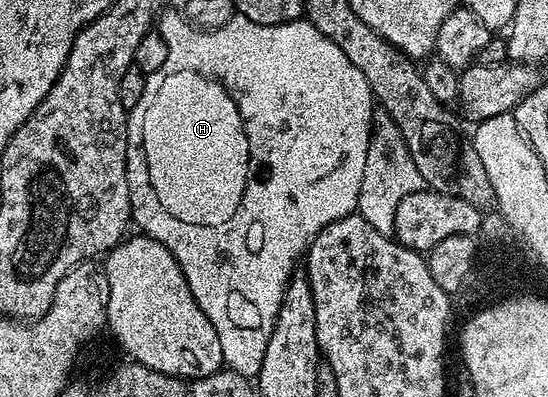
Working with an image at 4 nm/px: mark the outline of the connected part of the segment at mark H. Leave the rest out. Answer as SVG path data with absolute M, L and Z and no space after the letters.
M235 16L227 24L223 24L223 28L197 32L194 35L182 50L170 49L167 60L163 60L163 68L157 70L155 76L161 81L161 90L157 90L157 98L153 98L153 104L149 104L145 126L129 126L130 147L136 151L146 146L143 162L149 169L149 174L130 173L129 205L134 211L166 209L177 221L183 222L181 230L189 239L174 244L173 255L181 265L194 300L203 308L207 320L211 320L219 335L219 348L225 357L224 365L236 374L253 380L261 373L265 349L273 335L273 327L277 325L277 313L281 311L281 299L285 297L285 288L294 273L293 261L297 258L297 250L308 251L310 242L318 232L357 210L369 142L375 127L375 95L363 72L359 72L359 68L355 68L355 64L347 60L339 44L319 32L319 28L315 28L308 20L264 26Z

